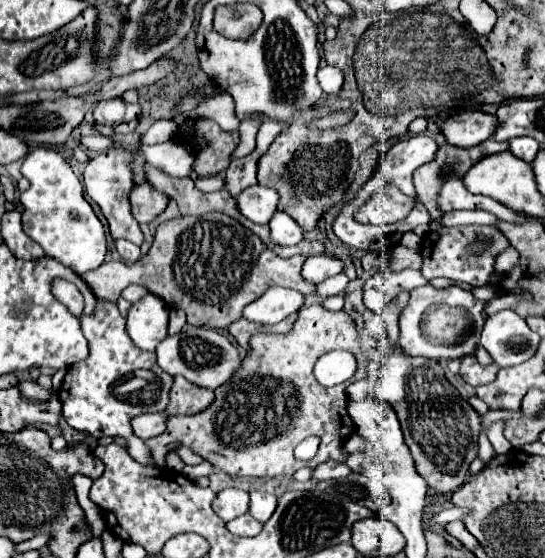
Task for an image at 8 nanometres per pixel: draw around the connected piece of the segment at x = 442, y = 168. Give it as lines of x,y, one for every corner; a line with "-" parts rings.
493,138
473,146
473,148
457,148
443,144
437,152
437,158
425,166
421,166
415,176
413,176
413,186
415,186
415,198
431,212
431,230
435,228
435,216
441,216
437,210
437,194
441,190
441,182
449,178
449,174
459,174
463,176
475,162
489,154
505,152
509,150
509,142
497,142

